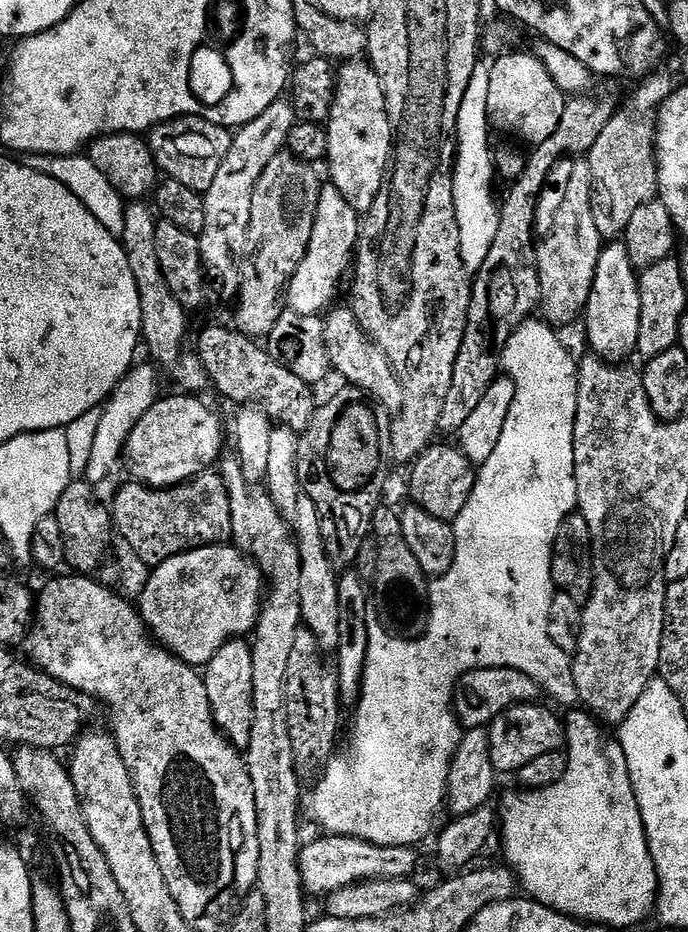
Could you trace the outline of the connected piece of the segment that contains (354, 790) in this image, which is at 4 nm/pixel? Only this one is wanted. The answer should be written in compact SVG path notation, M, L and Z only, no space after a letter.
M544 332L540 340L531 344L524 340L520 344L520 352L505 351L502 356L502 368L506 371L507 379L514 382L516 397L510 406L510 414L506 418L506 426L502 430L502 438L496 447L496 454L484 463L479 469L476 478L476 488L470 494L462 514L454 522L456 529L456 558L452 568L446 575L431 581L428 589L428 631L422 636L405 638L397 636L388 631L383 624L372 622L368 625L370 634L370 646L366 650L366 670L362 678L362 690L360 700L357 702L352 716L352 737L348 740L348 749L345 752L337 751L332 759L324 765L319 773L320 781L312 788L312 793L305 795L302 800L302 812L316 824L324 827L325 833L333 836L355 836L358 840L365 840L368 844L379 844L390 848L402 848L405 846L419 845L419 840L424 840L428 835L433 835L437 827L436 819L446 808L448 799L448 775L452 769L452 759L460 745L462 725L456 719L454 707L454 693L456 685L460 683L464 675L479 668L513 668L538 674L540 687L545 693L548 692L552 698L561 697L563 700L571 699L576 691L574 686L574 674L572 673L572 662L569 653L560 652L554 642L550 642L548 633L548 619L550 618L550 606L554 595L552 583L552 547L556 544L556 535L567 516L577 511L576 502L576 467L574 466L574 422L576 421L576 407L578 406L578 382L580 373L578 371L577 357L572 357L564 349L564 344L552 332Z

